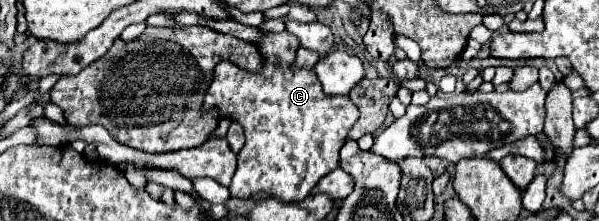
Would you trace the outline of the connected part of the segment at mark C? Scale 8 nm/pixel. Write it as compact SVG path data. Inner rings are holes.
M262 31L256 45L264 59L262 71L250 73L236 67L234 63L218 63L214 67L214 79L210 83L210 89L204 95L202 109L216 109L220 117L238 121L244 127L246 145L238 153L238 169L228 187L232 197L249 198L252 193L268 191L272 197L286 203L300 201L308 197L308 193L320 177L328 175L338 167L338 151L346 141L346 135L352 129L352 125L358 121L358 109L348 95L324 95L314 71L292 67L292 63L296 61L296 49L300 47L300 41L294 39L294 35L290 35L288 31Z

